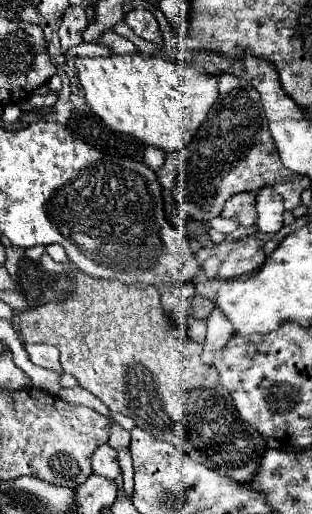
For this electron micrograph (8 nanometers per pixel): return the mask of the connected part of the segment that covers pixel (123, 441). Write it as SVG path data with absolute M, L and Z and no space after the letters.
M109 416L109 424L111 424L111 432L109 432L109 444L119 450L119 448L125 448L129 446L129 432L123 430L111 416Z

